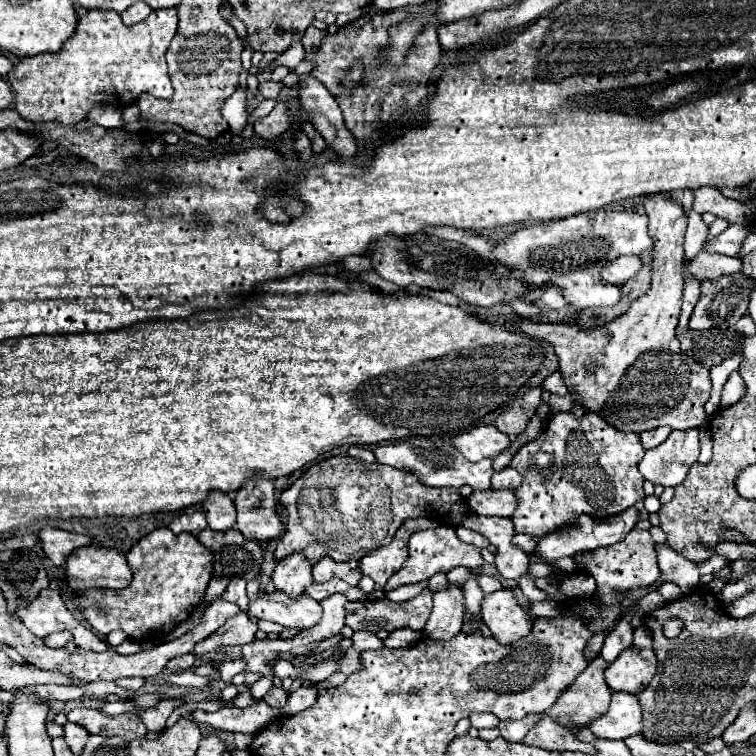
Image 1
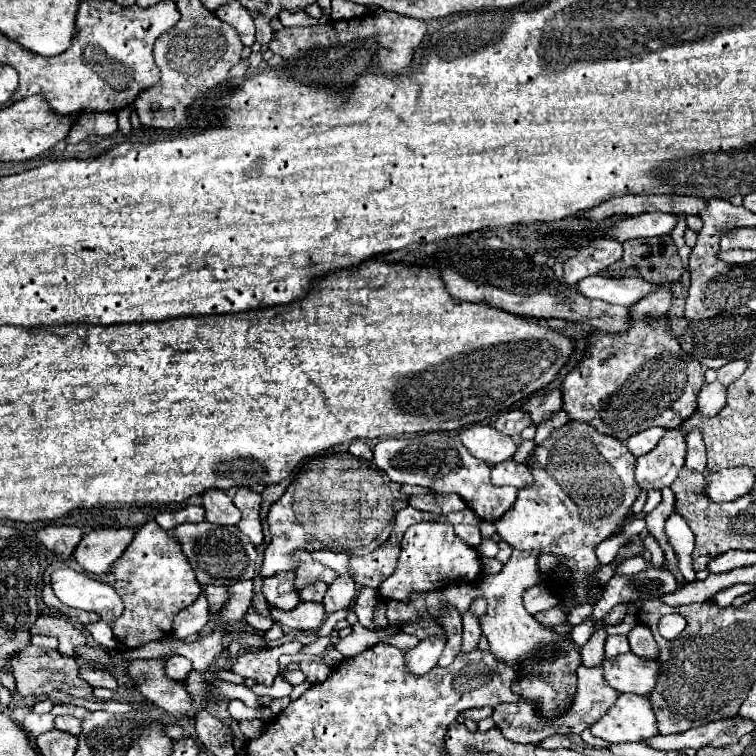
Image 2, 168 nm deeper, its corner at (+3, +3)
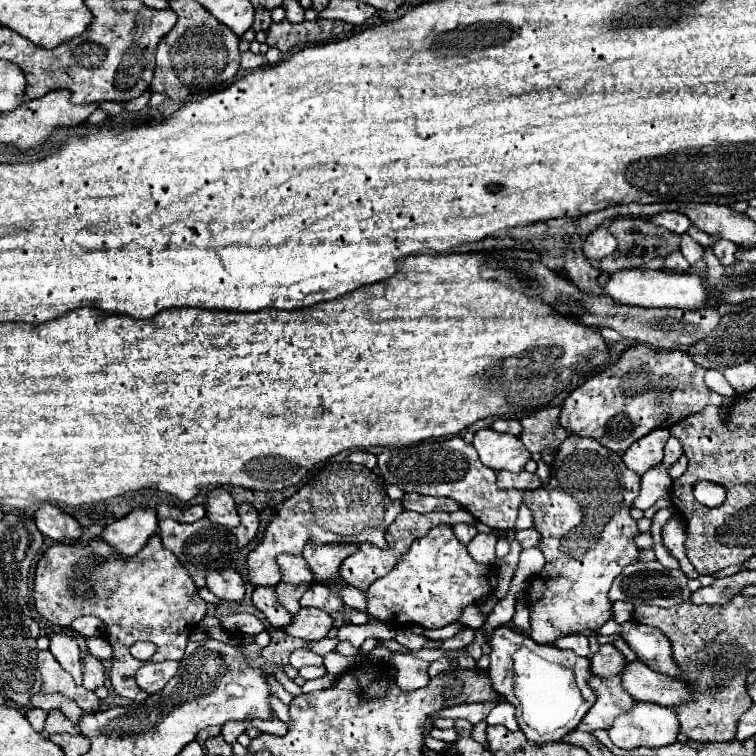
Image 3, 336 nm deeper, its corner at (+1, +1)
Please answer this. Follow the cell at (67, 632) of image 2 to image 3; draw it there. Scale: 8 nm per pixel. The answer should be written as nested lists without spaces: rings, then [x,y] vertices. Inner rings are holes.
[[[50,634],[50,652],[60,662],[60,666],[72,674],[76,684],[82,684],[82,658],[76,638],[66,634]]]

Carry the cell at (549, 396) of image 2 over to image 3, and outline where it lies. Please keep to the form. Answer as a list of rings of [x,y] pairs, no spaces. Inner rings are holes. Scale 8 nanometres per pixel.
[[[546,406],[536,414],[530,414],[520,420],[522,424],[522,442],[530,452],[552,450],[556,452],[560,444],[568,438],[568,432],[562,430],[560,422],[560,406]]]

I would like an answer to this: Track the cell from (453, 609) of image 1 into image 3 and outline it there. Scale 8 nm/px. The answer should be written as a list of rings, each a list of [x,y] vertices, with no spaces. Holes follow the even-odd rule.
[[[388,652],[388,660],[396,664],[398,674],[396,682],[398,688],[404,692],[412,692],[418,688],[428,686],[428,662],[412,656],[412,654],[402,654],[402,652]]]

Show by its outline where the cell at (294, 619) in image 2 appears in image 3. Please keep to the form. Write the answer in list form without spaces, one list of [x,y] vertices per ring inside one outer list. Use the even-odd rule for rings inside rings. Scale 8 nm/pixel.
[[[302,608],[296,618],[292,620],[290,626],[284,628],[286,634],[300,638],[304,642],[318,642],[328,636],[334,620],[330,614],[324,610],[314,610],[314,608]]]

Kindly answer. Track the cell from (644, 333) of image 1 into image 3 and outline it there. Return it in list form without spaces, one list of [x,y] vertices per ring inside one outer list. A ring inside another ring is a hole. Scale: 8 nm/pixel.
[[[632,346],[614,366],[576,388],[564,400],[560,426],[570,434],[594,438],[604,448],[622,454],[630,444],[658,426],[668,428],[706,406],[730,406],[734,396],[724,398],[712,392],[704,384],[704,374],[706,370],[682,350],[668,352]]]

